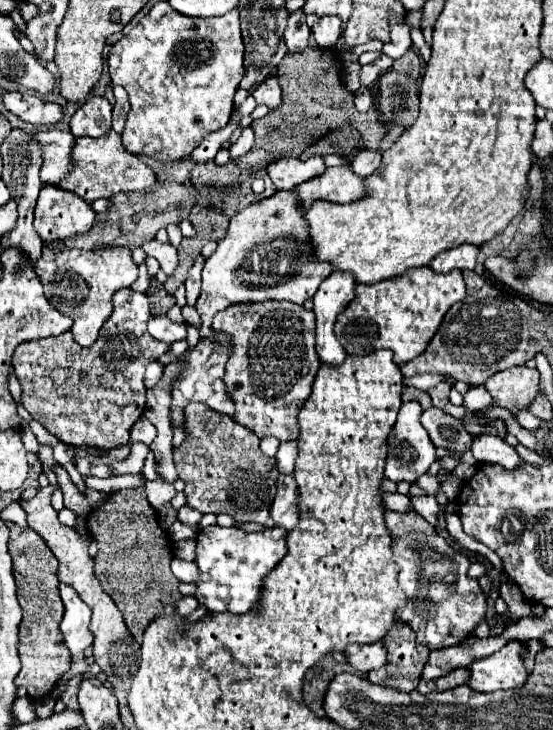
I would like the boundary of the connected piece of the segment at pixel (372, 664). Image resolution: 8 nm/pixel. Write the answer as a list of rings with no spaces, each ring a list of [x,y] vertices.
[[[382,643],[350,645],[346,649],[346,655],[350,665],[360,673],[368,673],[386,665],[386,647],[382,647]]]

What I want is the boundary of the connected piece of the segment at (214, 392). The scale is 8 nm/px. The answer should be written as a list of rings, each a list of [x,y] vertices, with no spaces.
[[[212,331],[210,339],[200,339],[200,343],[196,347],[188,347],[186,353],[182,357],[178,357],[178,361],[186,361],[186,369],[180,371],[180,375],[172,387],[172,409],[170,409],[172,427],[180,427],[186,431],[184,405],[192,403],[192,401],[206,403],[208,407],[212,407],[218,413],[224,413],[230,417],[234,415],[234,401],[230,401],[230,393],[226,391],[226,383],[224,383],[226,361],[230,357],[232,347],[234,347],[234,343],[232,343],[230,335],[222,335],[222,333]]]

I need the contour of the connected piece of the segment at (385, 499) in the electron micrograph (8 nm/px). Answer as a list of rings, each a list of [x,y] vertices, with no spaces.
[[[382,493],[382,505],[390,511],[406,511],[410,507],[410,499],[402,493]]]

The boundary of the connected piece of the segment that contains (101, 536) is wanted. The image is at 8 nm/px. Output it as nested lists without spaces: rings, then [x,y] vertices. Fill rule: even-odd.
[[[142,487],[108,495],[106,503],[86,517],[86,527],[98,541],[98,553],[94,557],[96,577],[122,611],[134,639],[142,641],[146,625],[158,617],[158,613],[176,613],[176,603],[184,597],[178,591],[180,581],[170,571],[170,561],[174,557],[172,539],[168,531],[158,525],[156,511],[148,503]]]

